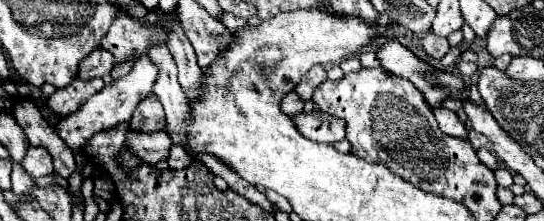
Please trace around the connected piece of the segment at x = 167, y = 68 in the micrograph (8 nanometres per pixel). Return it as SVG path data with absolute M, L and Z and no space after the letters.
M154 43L148 47L148 57L156 67L160 67L160 75L152 87L152 93L160 99L164 111L166 111L166 131L172 137L174 143L184 145L186 137L186 113L188 113L188 101L184 97L184 91L176 79L176 63L164 43Z

